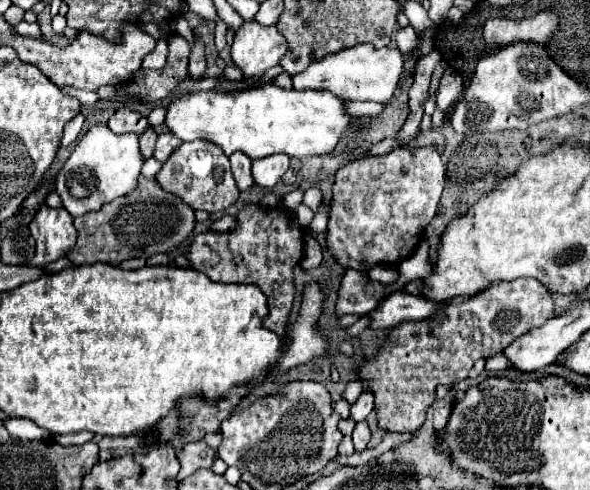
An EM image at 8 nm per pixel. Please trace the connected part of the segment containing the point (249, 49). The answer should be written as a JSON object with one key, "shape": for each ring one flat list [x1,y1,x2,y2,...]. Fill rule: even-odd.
{"shape":[[252,19,236,31,232,61,242,69,246,79,262,77,270,67,280,65,286,51,288,43,276,25,264,27]]}

